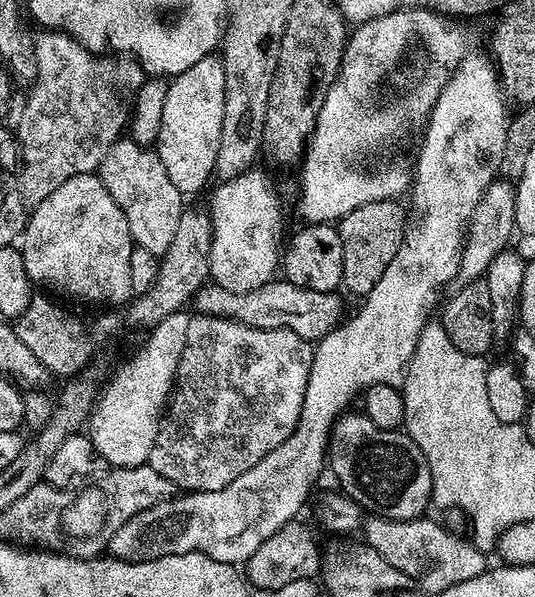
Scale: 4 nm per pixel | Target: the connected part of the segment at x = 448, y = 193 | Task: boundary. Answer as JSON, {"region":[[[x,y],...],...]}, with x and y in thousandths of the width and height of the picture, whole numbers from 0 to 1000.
{"region":[[[875,85],[873,95],[862,102],[858,116],[843,127],[809,178],[804,194],[796,196],[798,224],[791,231],[791,245],[776,275],[772,268],[772,307],[764,317],[768,367],[755,389],[750,415],[727,439],[710,471],[680,497],[673,519],[587,578],[570,672],[548,727],[488,767],[479,781],[467,782],[413,821],[344,826],[245,868],[234,884],[215,893],[204,906],[200,918],[209,933],[245,940],[292,938],[293,933],[368,925],[422,945],[450,948],[464,943],[477,921],[499,901],[559,864],[557,858],[578,831],[576,819],[587,811],[602,784],[606,789],[621,714],[656,680],[656,670],[667,660],[677,662],[699,643],[751,648],[759,637],[763,608],[778,585],[779,566],[802,539],[800,518],[817,499],[817,484],[852,467],[862,414],[880,362],[908,315],[935,293],[936,265],[944,258],[951,186],[948,188],[950,176],[940,152],[933,147],[933,124],[916,92],[901,94],[888,85]]]}

